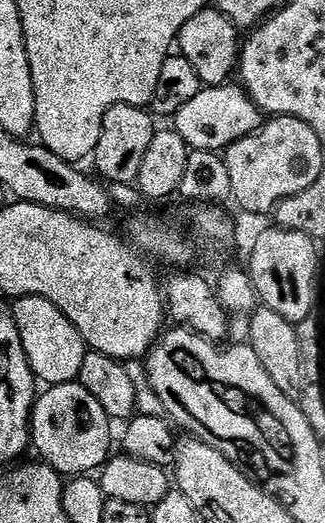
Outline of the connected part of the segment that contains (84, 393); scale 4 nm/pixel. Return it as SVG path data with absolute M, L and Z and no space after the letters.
M77 380L71 383L54 385L46 392L48 392L46 396L45 393L40 395L34 403L30 420L30 443L32 449L40 455L38 457L44 463L51 465L56 472L65 478L87 476L104 467L112 455L111 444L112 442L114 444L115 436L113 440L111 430L113 422L109 419L109 415L103 406Z

